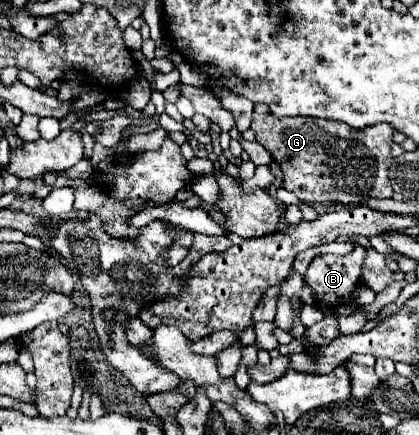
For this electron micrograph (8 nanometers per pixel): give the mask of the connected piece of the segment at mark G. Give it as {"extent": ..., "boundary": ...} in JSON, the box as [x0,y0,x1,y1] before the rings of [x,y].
{"extent":[251,116,393,206],"boundary":[[[301,116],[289,120],[251,122],[257,142],[271,152],[281,166],[283,188],[293,192],[307,204],[339,204],[359,206],[369,198],[391,198],[393,188],[389,180],[391,136],[389,124],[373,124],[369,128],[349,128],[331,120],[305,120]]]}

